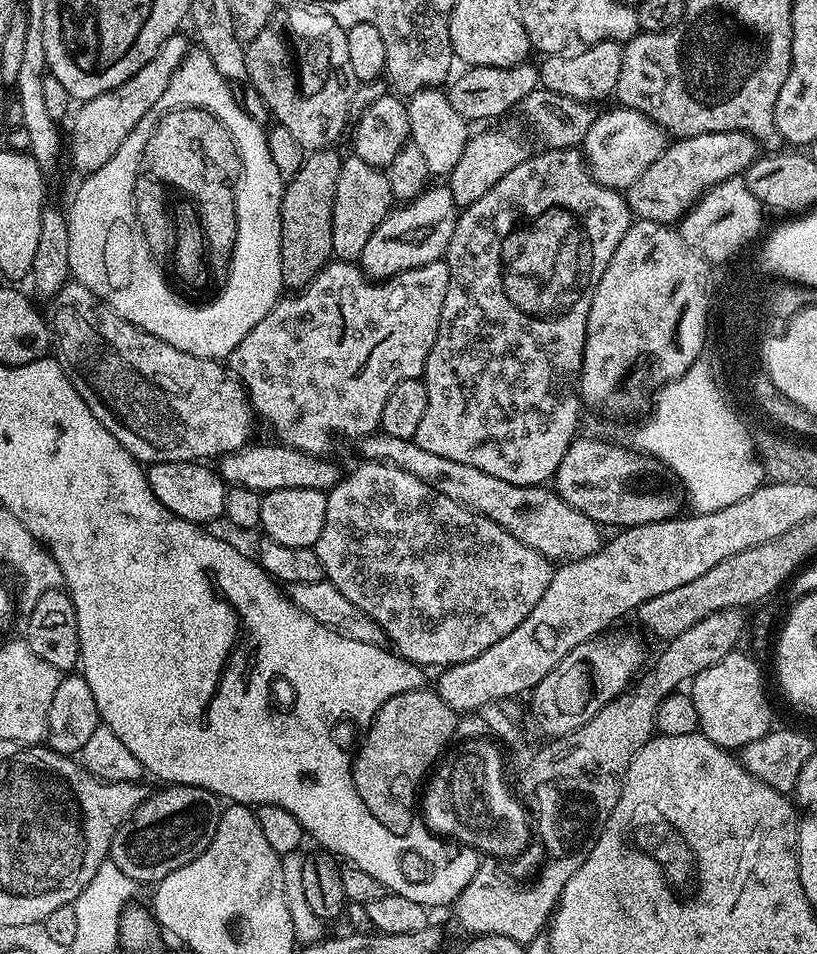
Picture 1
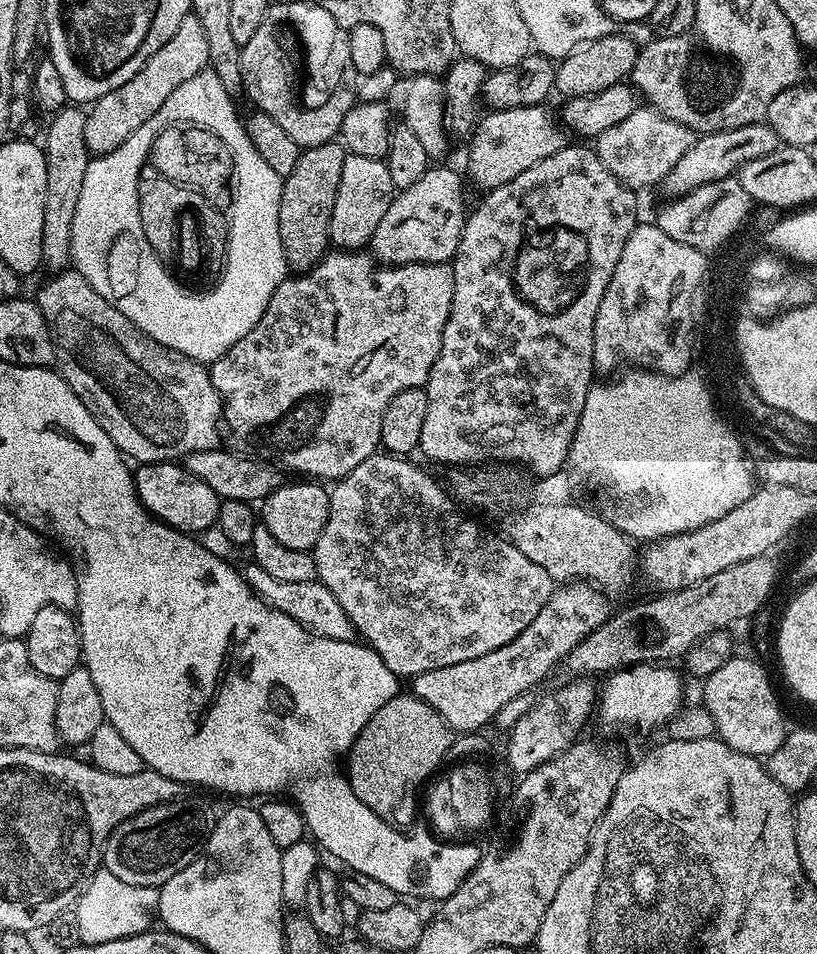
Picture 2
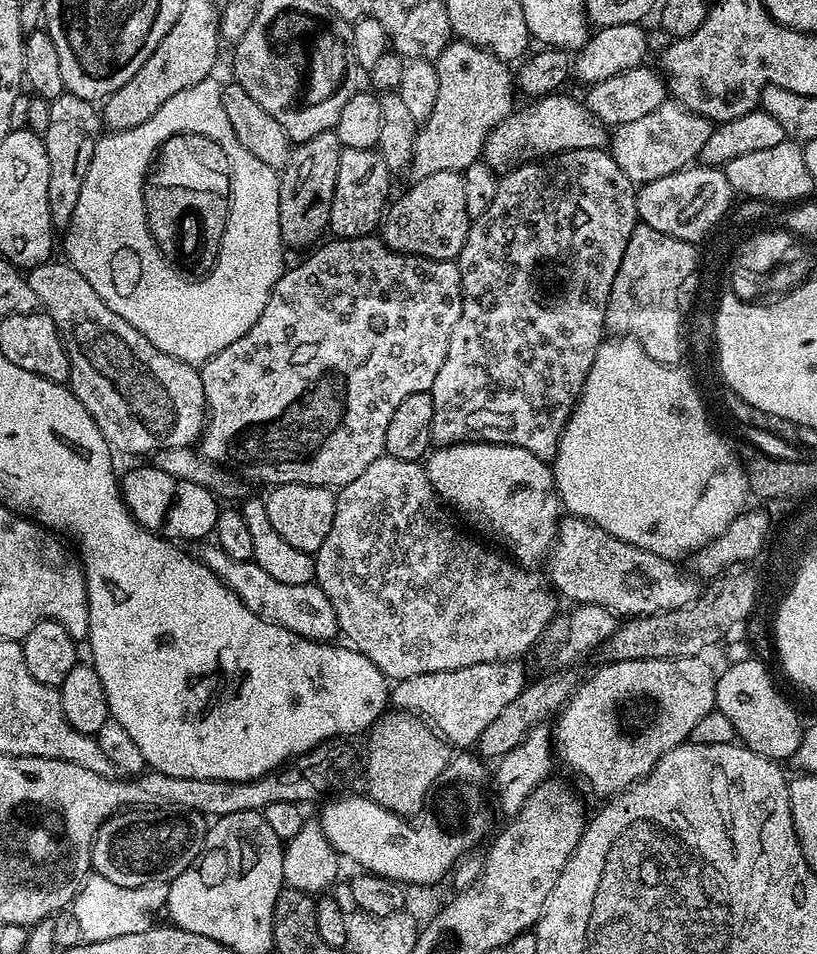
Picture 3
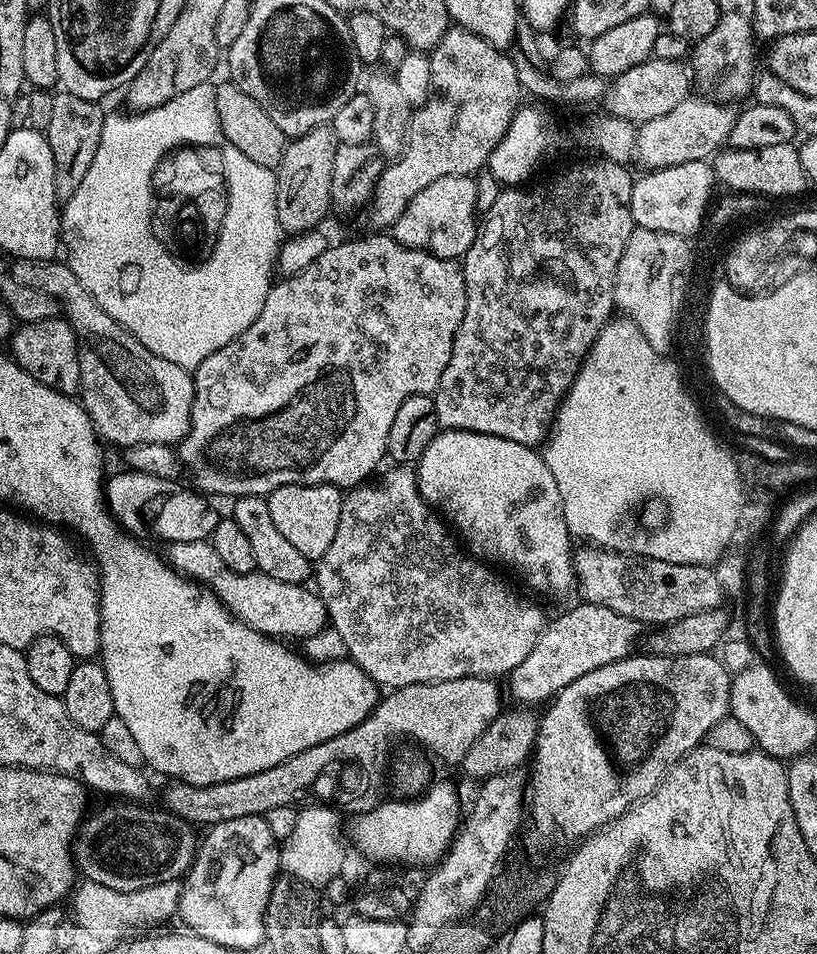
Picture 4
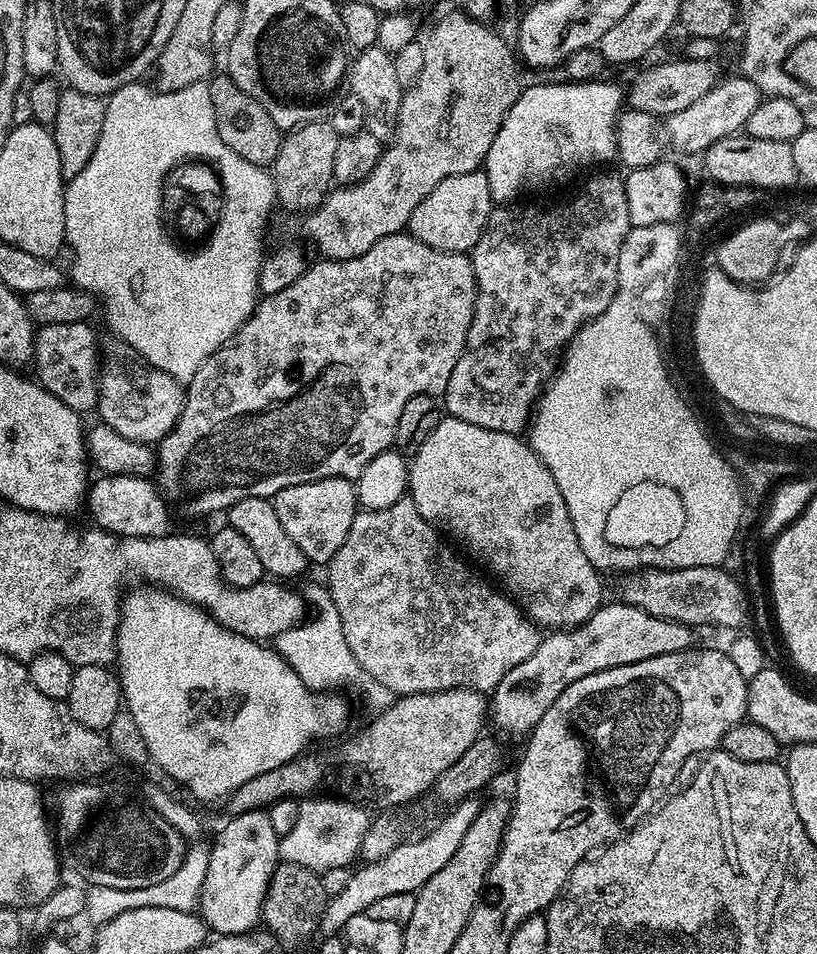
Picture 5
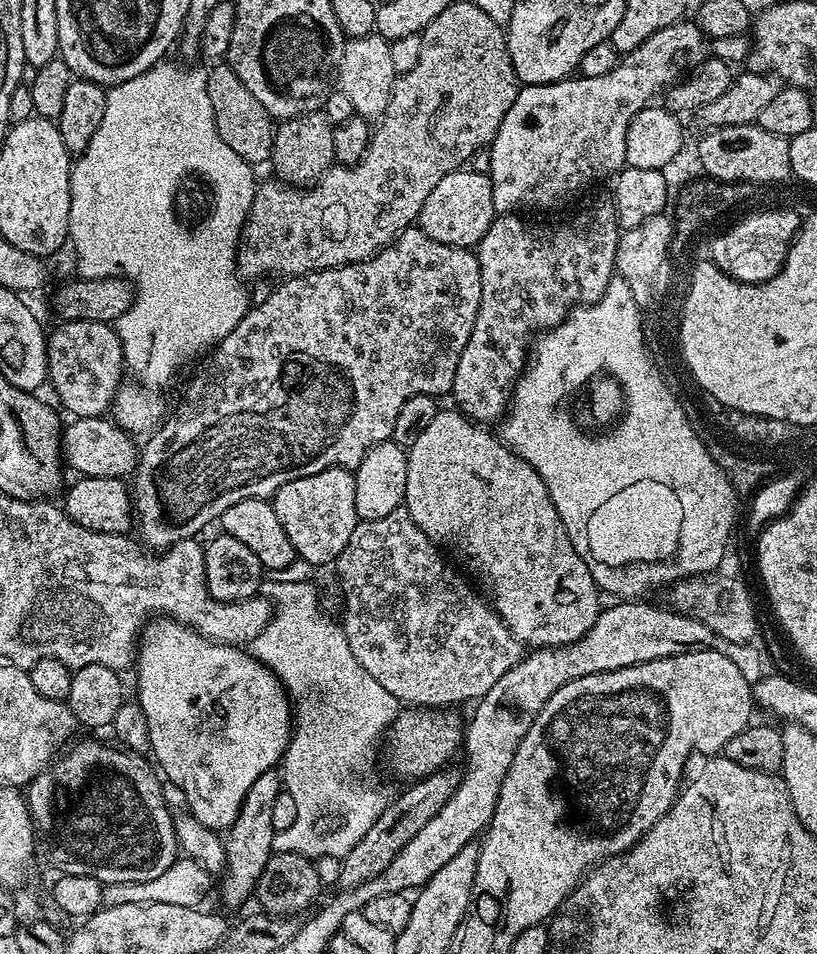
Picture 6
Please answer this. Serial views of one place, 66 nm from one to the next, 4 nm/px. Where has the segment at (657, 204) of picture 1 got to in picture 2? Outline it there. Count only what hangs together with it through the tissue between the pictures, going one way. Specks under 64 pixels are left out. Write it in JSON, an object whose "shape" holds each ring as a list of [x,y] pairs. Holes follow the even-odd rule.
{"shape":[[[767,122],[747,124],[722,132],[701,135],[686,150],[686,154],[682,154],[682,158],[678,158],[678,162],[663,178],[662,187],[664,186],[665,190],[669,192],[667,194],[669,197],[684,196],[685,193],[706,182],[714,182],[739,173],[743,164],[762,154],[770,154],[770,150],[781,147],[781,144],[782,141],[778,138],[778,134],[774,134],[774,130]]]}

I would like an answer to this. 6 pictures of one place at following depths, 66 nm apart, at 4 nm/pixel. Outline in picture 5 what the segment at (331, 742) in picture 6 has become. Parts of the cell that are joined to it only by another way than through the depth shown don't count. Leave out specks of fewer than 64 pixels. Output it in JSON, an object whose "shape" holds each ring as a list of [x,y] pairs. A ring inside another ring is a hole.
{"shape":[[[323,583],[312,584],[303,589],[302,595],[309,605],[316,604],[316,613],[309,615],[306,622],[282,632],[275,637],[274,647],[288,665],[298,674],[298,678],[313,690],[340,690],[345,684],[348,688],[357,688],[364,695],[366,703],[372,710],[383,710],[392,703],[394,697],[370,674],[362,670],[358,658],[350,654],[350,646],[346,646],[346,634],[342,634],[342,620],[338,618],[338,610],[332,605],[332,596]],[[313,795],[311,798],[300,800],[298,822],[290,834],[280,837],[280,859],[286,864],[304,866],[317,874],[324,873],[332,867],[348,868],[357,859],[360,850],[360,838],[366,834],[370,812],[367,807],[354,804],[347,798],[335,798]]]}

